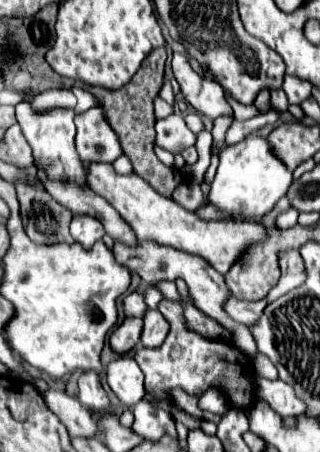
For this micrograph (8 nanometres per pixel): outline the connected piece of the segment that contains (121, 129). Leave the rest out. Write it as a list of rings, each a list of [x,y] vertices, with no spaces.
[[[164,46],[152,50],[148,54],[148,58],[144,58],[144,62],[138,68],[138,72],[134,74],[134,78],[126,86],[122,86],[122,90],[116,90],[116,120],[112,116],[112,120],[108,120],[108,124],[120,136],[122,150],[130,158],[134,172],[140,178],[144,178],[162,196],[172,196],[174,188],[180,182],[180,176],[176,176],[176,172],[172,168],[166,168],[154,154],[154,122],[156,122],[156,118],[154,118],[154,110],[152,110],[152,100],[158,96],[158,92],[162,88],[164,62],[166,62]]]

